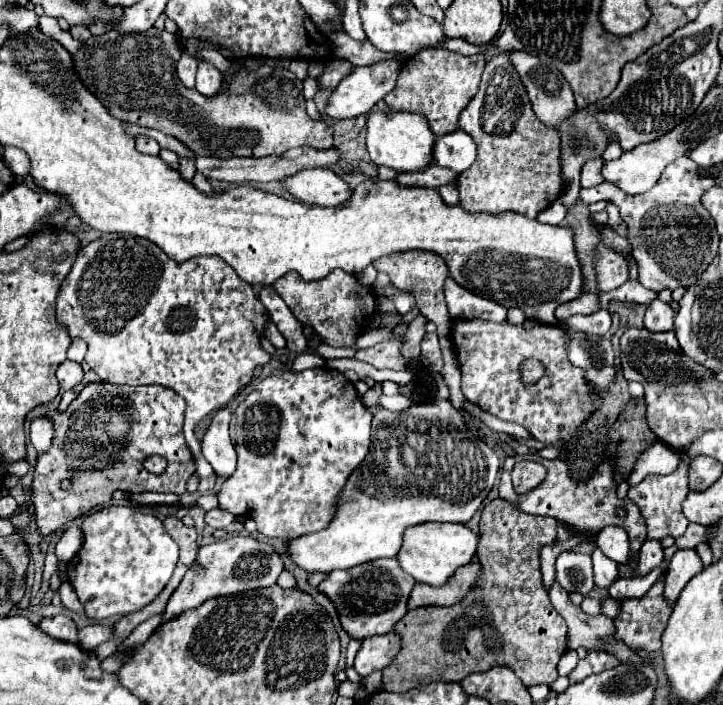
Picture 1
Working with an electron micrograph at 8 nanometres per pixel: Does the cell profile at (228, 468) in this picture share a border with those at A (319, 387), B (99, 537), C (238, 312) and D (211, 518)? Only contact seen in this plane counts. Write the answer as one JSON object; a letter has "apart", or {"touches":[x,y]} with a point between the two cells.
{"A":{"touches":[232,444]},"B":"apart","C":{"touches":[221,407]},"D":"apart"}

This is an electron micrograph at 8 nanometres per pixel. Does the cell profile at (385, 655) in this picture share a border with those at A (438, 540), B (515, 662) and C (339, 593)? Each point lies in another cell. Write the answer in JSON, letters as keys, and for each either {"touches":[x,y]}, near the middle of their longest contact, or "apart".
{"A":"apart","B":{"touches":[397,652]},"C":{"touches":[378,634]}}

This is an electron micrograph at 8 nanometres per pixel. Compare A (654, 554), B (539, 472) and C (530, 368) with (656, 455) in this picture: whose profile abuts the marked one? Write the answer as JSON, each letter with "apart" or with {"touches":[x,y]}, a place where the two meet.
{"A":"apart","B":"apart","C":"apart"}

